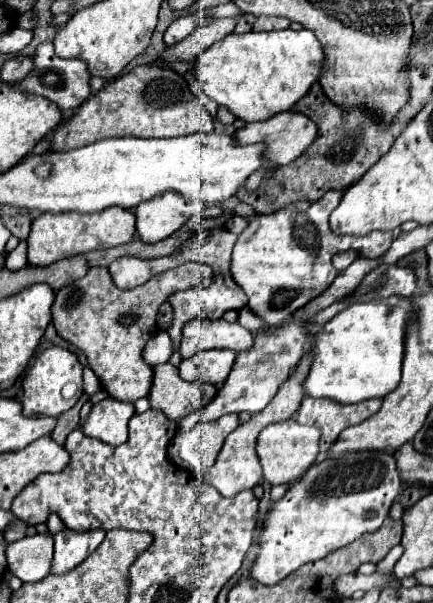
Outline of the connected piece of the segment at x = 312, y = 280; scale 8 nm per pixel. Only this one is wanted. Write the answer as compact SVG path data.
M327 191L317 203L293 203L273 215L259 215L239 235L233 247L231 275L245 291L249 309L253 309L267 327L283 323L293 311L307 305L333 283L337 277L331 265L333 255L359 247L367 251L367 257L379 257L391 247L391 233L373 231L365 237L343 237L329 229L329 215L341 195L341 191Z

